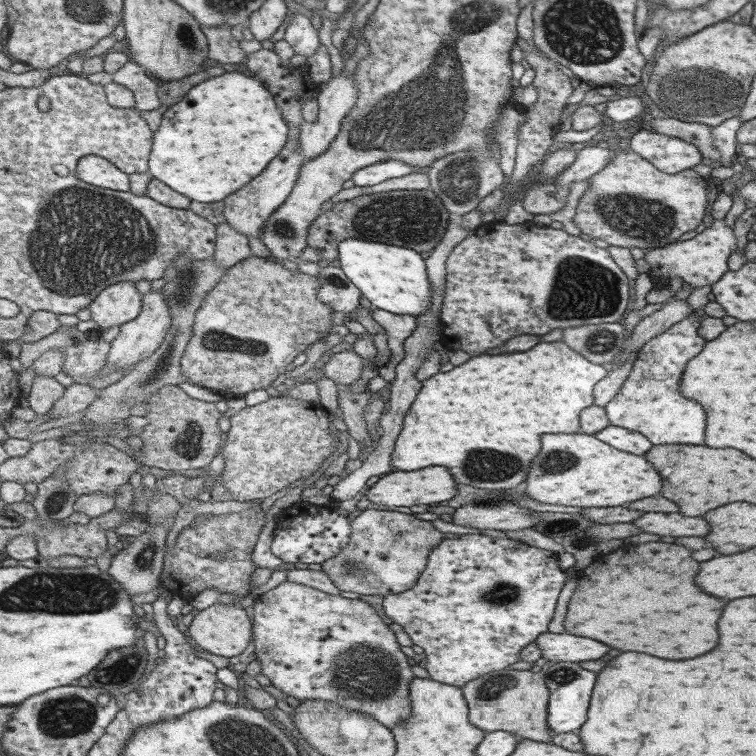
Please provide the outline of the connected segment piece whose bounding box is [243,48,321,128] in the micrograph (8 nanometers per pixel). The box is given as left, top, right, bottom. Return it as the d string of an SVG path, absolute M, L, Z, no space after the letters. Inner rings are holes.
M260 48L257 52L247 54L243 60L245 68L251 72L257 80L267 83L267 88L275 92L275 100L279 100L279 108L283 108L283 120L287 120L287 126L297 126L302 124L302 104L309 99L316 98L320 88L313 83L308 76L306 65L292 67L289 61L282 63L278 53Z

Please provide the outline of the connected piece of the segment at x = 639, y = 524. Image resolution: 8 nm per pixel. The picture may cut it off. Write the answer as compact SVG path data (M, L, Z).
M649 512L642 514L630 522L642 532L657 534L657 536L705 536L709 526L701 518L685 518L681 514L663 514L663 512Z

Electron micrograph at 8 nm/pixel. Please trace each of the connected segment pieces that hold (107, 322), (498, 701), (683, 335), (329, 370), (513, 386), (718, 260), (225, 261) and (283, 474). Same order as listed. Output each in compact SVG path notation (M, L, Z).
M133 281L114 284L100 292L90 304L92 319L100 324L100 329L120 327L142 314L143 297Z
M545 662L536 671L506 668L493 670L465 682L462 688L463 696L467 696L467 704L471 704L470 723L485 734L499 730L511 732L520 740L551 742L554 734L549 729L550 689L546 687L546 680L543 680L547 664Z
M696 305L691 315L648 340L640 348L639 355L632 357L630 374L617 394L603 407L609 425L639 432L647 436L651 444L703 444L703 408L691 400L685 400L677 390L685 362L697 356L703 346L703 337L698 332L703 315L701 305Z
M352 350L331 354L319 365L325 377L332 380L337 386L350 385L359 378L363 359Z
M541 342L537 346L533 346L527 352L515 352L515 354L501 354L501 356L475 356L469 358L467 362L455 366L449 372L437 372L435 376L423 380L421 390L417 392L415 402L411 404L411 408L407 410L407 414L403 415L401 429L399 435L394 440L393 452L390 455L390 465L397 471L415 471L425 468L425 466L445 466L451 476L455 476L456 484L464 484L473 488L484 489L487 492L517 490L525 480L525 474L529 470L531 460L537 456L539 452L539 436L541 434L573 434L579 428L579 412L587 406L593 404L593 396L591 390L595 386L595 382L599 382L605 376L605 370L601 366L597 366L594 362L585 360L581 354L573 352L571 348L567 348L563 342Z
M723 219L710 220L703 232L697 233L692 239L670 242L662 247L646 249L643 259L649 265L648 276L659 282L668 282L673 276L681 278L682 282L689 284L691 289L710 286L718 282L727 272L727 256L735 250L735 236L733 228L725 226Z
M225 222L219 223L216 228L216 246L212 257L220 267L227 269L235 263L252 256L248 238L245 238L243 234L235 232Z
M288 396L269 397L228 419L229 430L220 446L224 467L218 478L231 492L231 500L238 502L267 498L295 480L306 479L323 462L323 456L327 458L341 446L337 434L335 438L329 436L325 410Z

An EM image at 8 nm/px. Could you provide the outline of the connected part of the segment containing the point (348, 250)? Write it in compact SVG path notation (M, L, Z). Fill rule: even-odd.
M345 239L338 244L335 263L359 290L361 296L376 309L391 314L417 316L430 307L432 288L425 276L423 258L409 248L390 244L375 244L367 240Z

